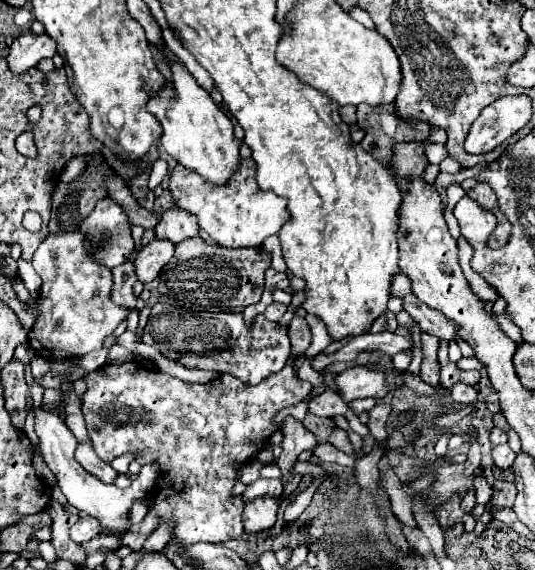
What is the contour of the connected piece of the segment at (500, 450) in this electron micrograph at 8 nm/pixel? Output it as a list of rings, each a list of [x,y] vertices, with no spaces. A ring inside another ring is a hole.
[[[504,443],[504,445],[498,445],[492,449],[492,459],[494,459],[494,465],[504,471],[512,465],[512,461],[516,459],[516,453],[508,447],[508,443]]]

